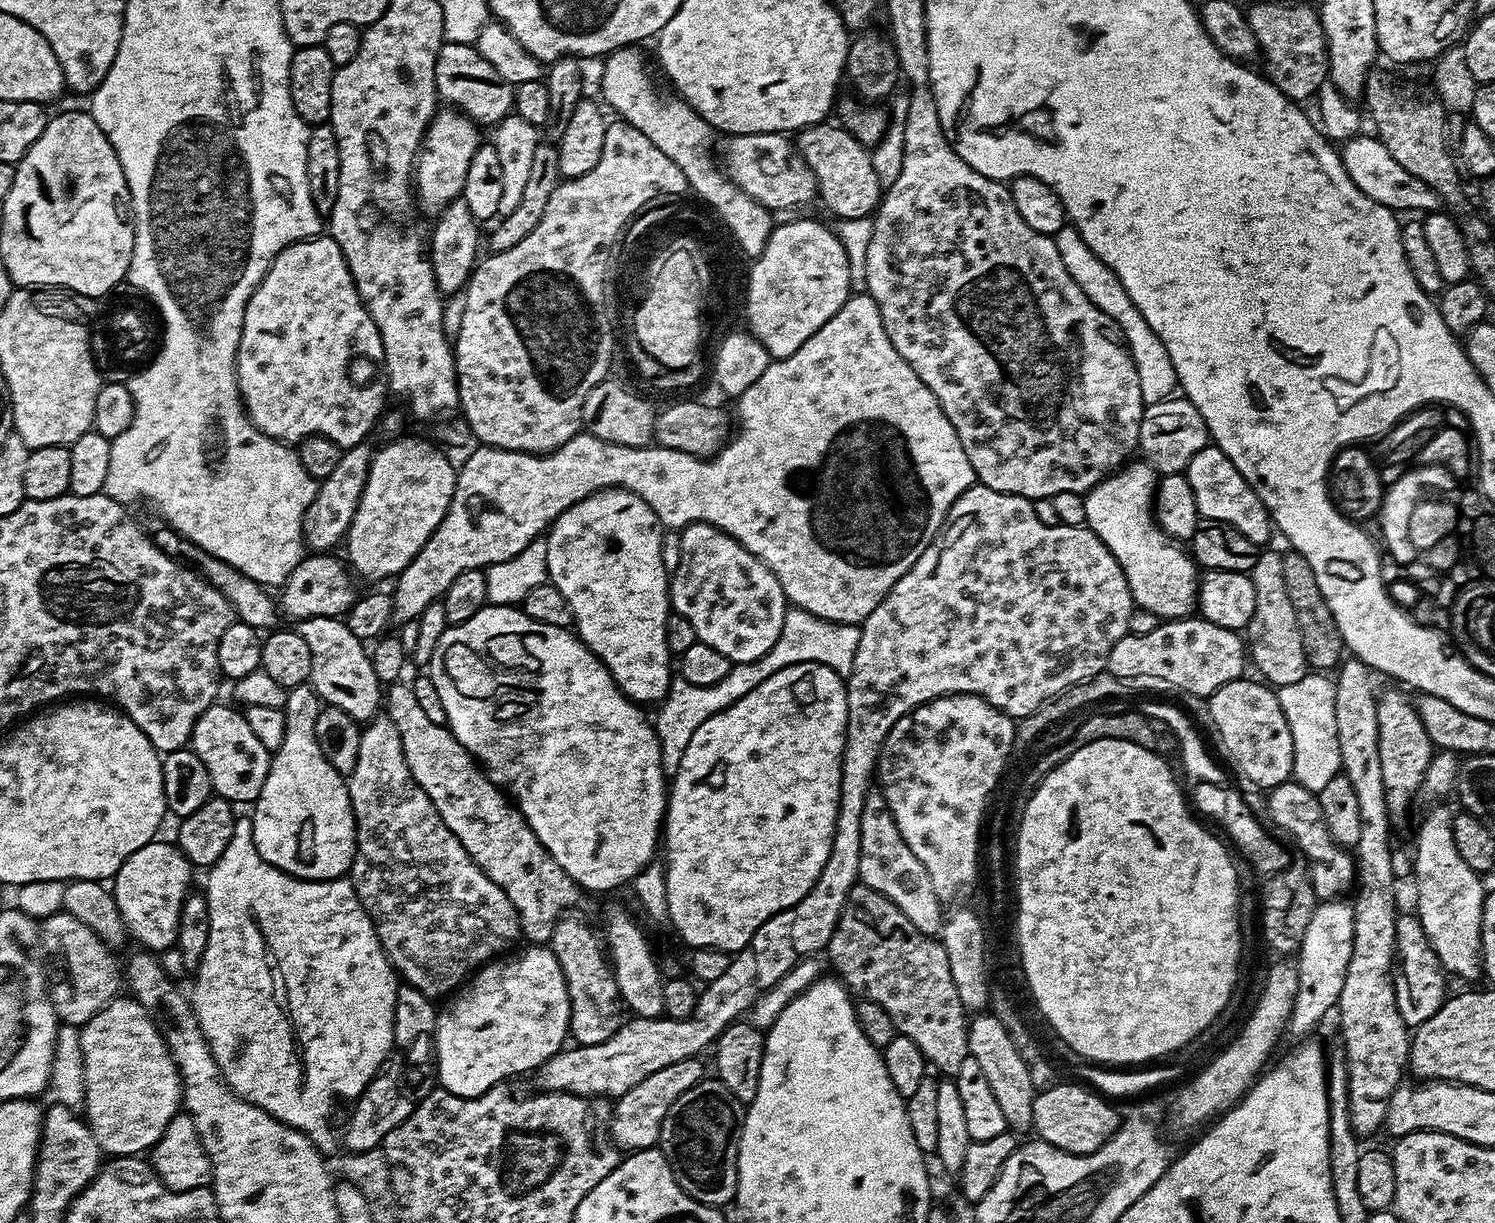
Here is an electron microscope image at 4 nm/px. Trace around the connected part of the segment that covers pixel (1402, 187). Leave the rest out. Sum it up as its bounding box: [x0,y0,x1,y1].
[1340,134,1441,214]

